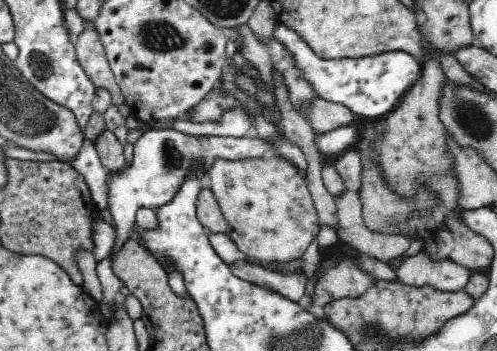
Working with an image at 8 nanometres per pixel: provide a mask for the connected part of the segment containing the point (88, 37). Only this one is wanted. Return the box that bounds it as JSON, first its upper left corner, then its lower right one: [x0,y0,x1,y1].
[75,20,130,118]

